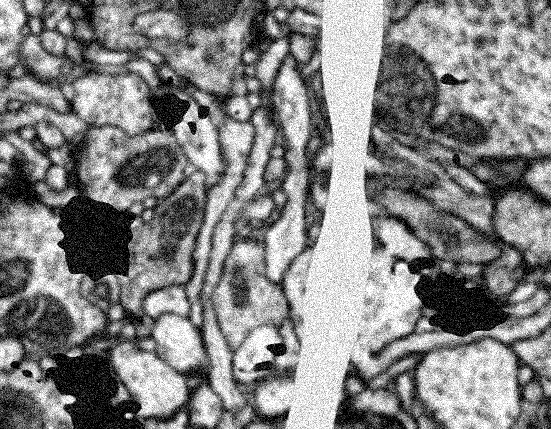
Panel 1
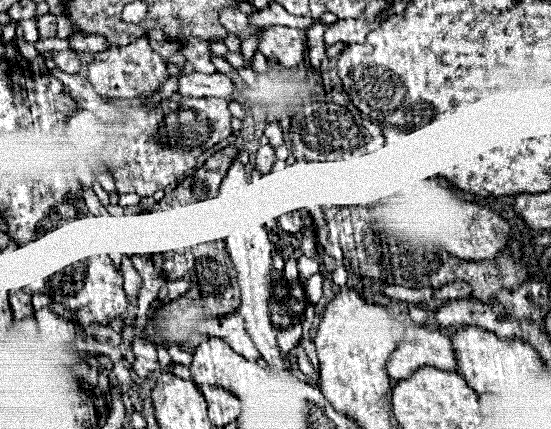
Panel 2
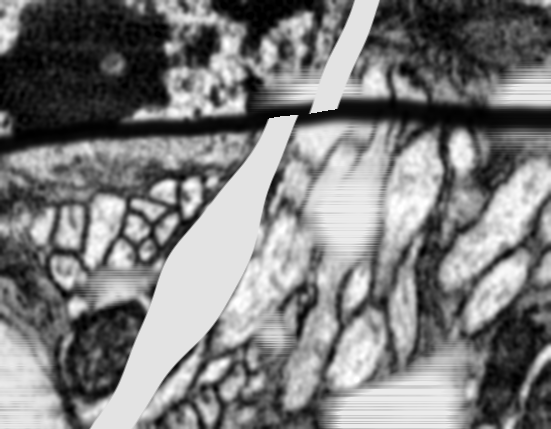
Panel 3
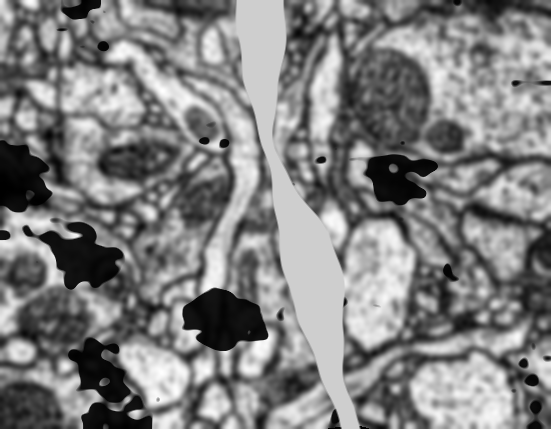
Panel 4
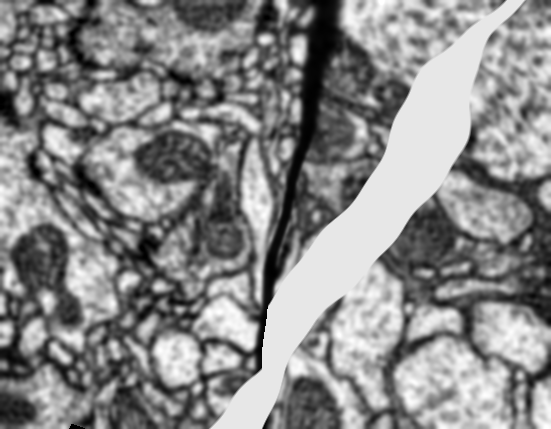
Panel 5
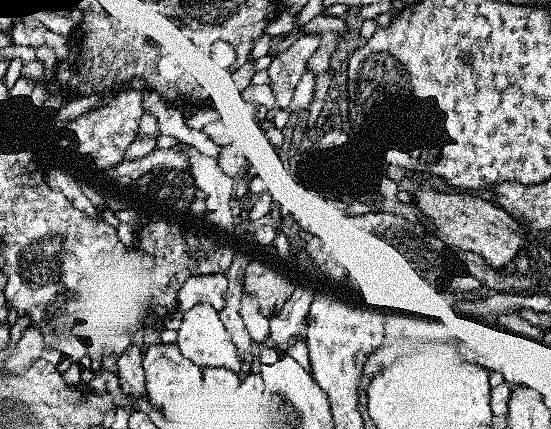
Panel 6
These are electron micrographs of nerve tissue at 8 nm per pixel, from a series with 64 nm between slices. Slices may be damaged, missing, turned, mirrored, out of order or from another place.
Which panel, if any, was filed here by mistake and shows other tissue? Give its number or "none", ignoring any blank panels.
3

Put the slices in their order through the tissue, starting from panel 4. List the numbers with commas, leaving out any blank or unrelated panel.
4, 1, 6, 5, 2

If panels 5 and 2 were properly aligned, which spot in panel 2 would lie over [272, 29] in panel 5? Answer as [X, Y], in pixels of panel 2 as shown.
[265, 8]

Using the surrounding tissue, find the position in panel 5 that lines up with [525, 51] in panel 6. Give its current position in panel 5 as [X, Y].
[517, 33]

